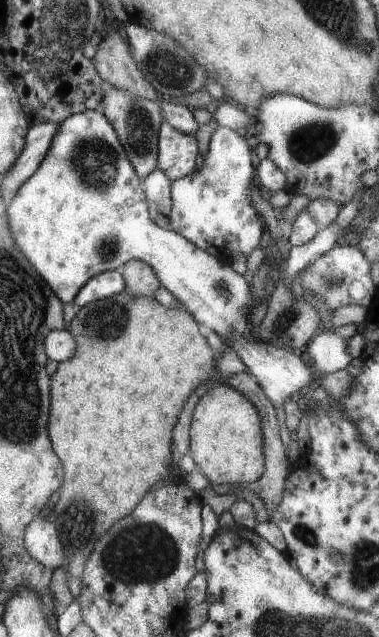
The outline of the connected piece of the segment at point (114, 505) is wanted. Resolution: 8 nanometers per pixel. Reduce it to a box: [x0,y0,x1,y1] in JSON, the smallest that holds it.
[47,290,289,599]

